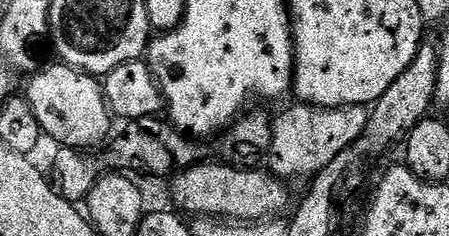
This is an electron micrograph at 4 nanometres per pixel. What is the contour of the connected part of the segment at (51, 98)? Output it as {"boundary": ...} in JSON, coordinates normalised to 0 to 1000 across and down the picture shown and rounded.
{"boundary":[[[118,267],[118,284],[100,280],[60,339],[58,411],[67,428],[67,462],[76,462],[76,496],[85,496],[91,559],[122,589],[136,623],[205,631],[229,610],[243,585],[241,551],[247,547],[249,521],[254,525],[254,492],[241,466],[241,432],[232,419],[225,339],[216,322],[194,318],[189,301],[176,301],[169,284],[154,284],[147,267]]]}

